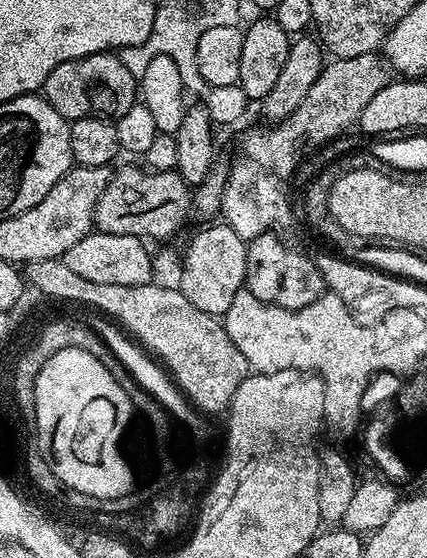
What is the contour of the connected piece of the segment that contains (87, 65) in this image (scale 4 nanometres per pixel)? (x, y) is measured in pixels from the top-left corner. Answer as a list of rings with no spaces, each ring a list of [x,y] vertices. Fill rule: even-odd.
[[[113,51],[92,53],[67,63],[59,63],[51,75],[47,75],[43,86],[45,100],[72,123],[81,117],[121,117],[139,97],[139,81],[127,69],[120,55]]]

